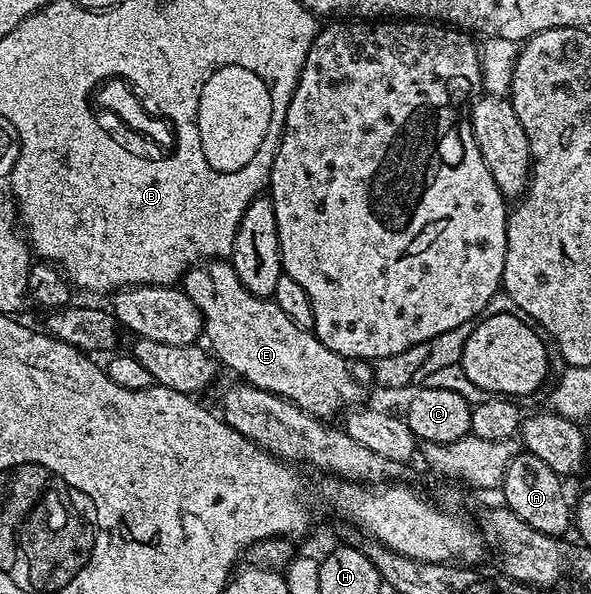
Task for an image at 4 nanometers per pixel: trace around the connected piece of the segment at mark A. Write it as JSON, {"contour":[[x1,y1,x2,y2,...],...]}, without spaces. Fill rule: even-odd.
{"contour":[[519,452,514,455,504,472,504,480,500,487,501,501,524,524,536,528,536,532,544,532,550,538,561,539,562,533,572,526,572,502,566,499,562,491,563,479,556,472,548,468,544,461,533,454]]}

